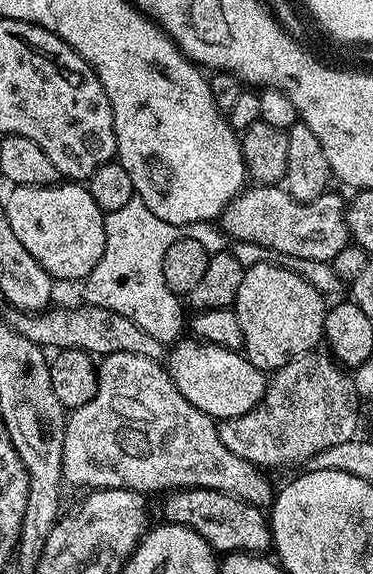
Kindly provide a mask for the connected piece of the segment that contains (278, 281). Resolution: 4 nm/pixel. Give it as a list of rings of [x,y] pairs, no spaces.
[[[270,260],[261,261],[255,266],[244,268],[241,287],[237,287],[235,304],[233,306],[237,315],[237,323],[241,323],[241,335],[243,336],[242,352],[264,371],[274,371],[285,367],[294,357],[303,353],[310,353],[316,348],[315,345],[324,340],[323,324],[326,322],[326,315],[329,308],[324,294],[320,293],[317,287],[313,287],[301,274],[287,269],[283,263],[273,265]]]

